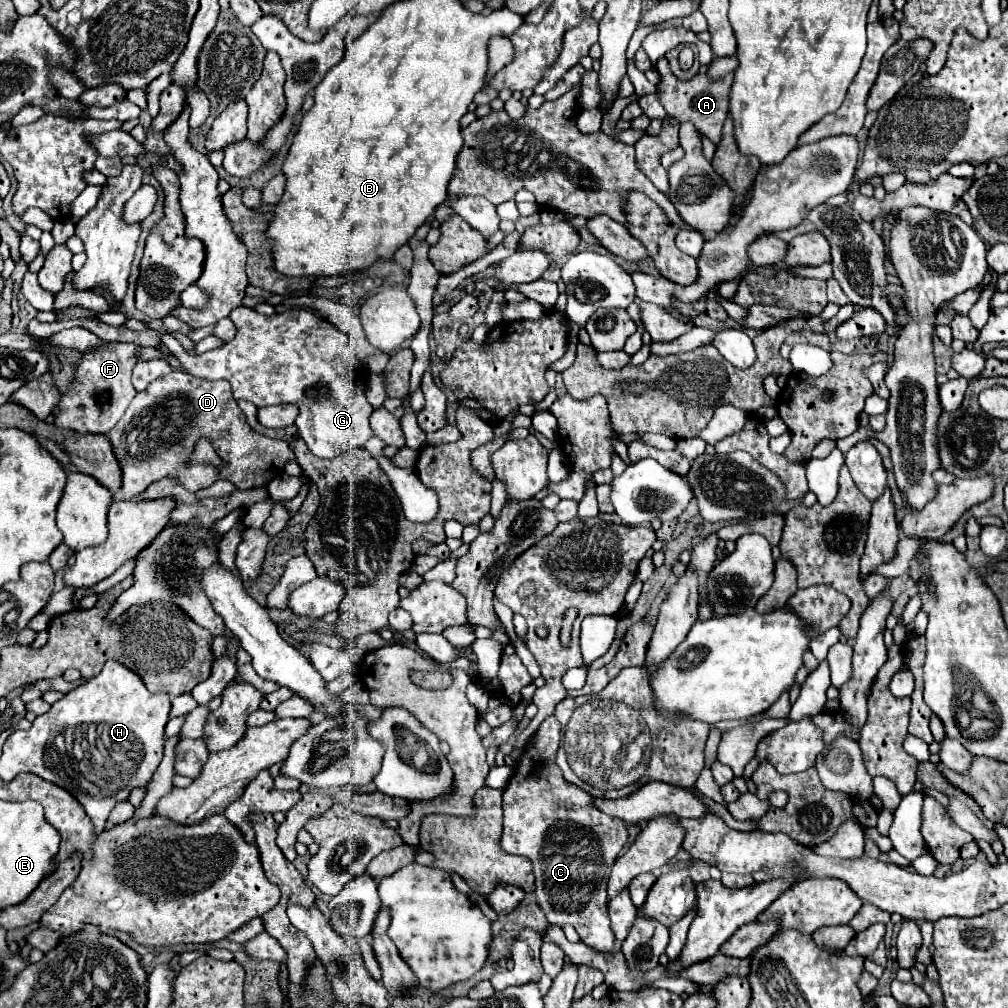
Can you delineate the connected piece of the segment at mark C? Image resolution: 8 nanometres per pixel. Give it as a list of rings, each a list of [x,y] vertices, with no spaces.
[[[554,716],[546,718],[540,730],[534,734],[532,744],[526,748],[516,774],[508,782],[504,790],[504,832],[502,832],[502,848],[508,854],[520,854],[530,858],[536,874],[536,900],[544,910],[546,918],[554,926],[572,924],[580,934],[582,942],[600,950],[614,950],[614,936],[610,930],[610,918],[606,910],[606,882],[608,874],[618,858],[618,852],[624,848],[628,834],[626,826],[620,818],[606,816],[592,806],[592,796],[578,786],[568,784],[562,778],[560,768],[556,766],[556,752],[560,746],[560,722]]]

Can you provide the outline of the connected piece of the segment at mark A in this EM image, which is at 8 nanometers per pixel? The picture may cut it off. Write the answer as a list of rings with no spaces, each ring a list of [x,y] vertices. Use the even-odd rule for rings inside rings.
[[[664,58],[658,60],[658,72],[666,74],[662,78],[662,92],[658,94],[666,114],[676,116],[680,122],[692,122],[702,134],[706,134],[714,144],[718,144],[720,136],[722,136],[724,120],[728,116],[728,92],[730,92],[730,84],[732,84],[732,74],[724,74],[718,80],[710,80],[706,72],[700,72],[690,82],[678,82],[670,74],[668,62]]]

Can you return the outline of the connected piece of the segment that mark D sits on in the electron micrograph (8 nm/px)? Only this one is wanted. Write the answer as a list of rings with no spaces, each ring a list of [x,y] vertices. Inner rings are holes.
[[[170,372],[152,382],[144,392],[138,392],[120,422],[108,432],[108,440],[122,470],[122,486],[114,492],[114,502],[132,500],[162,478],[174,478],[190,492],[208,488],[216,480],[230,480],[240,490],[266,486],[284,472],[286,462],[294,460],[288,442],[256,434],[246,424],[226,380],[210,382],[184,372]],[[200,438],[212,442],[216,454],[222,458],[220,468],[188,462]]]

